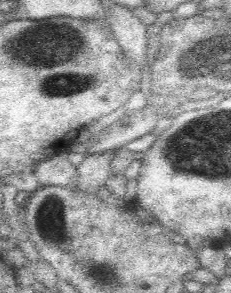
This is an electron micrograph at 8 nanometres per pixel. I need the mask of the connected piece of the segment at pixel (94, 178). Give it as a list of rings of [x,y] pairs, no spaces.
[[[116,150],[102,154],[88,155],[77,168],[79,181],[76,187],[83,193],[102,192],[108,177],[111,175],[111,164]]]

